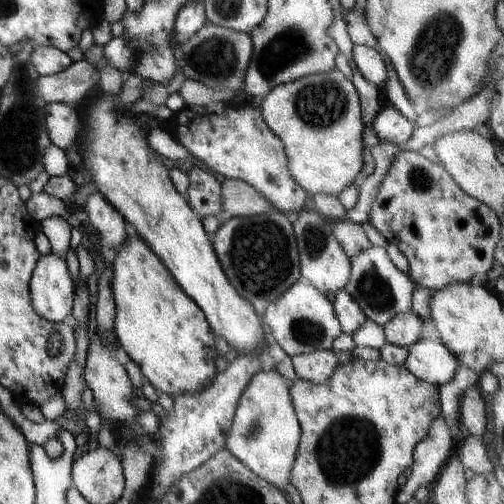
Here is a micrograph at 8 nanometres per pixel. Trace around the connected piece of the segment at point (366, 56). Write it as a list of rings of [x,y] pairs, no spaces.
[[[364,45],[353,46],[353,60],[356,68],[364,75],[364,78],[374,86],[387,84],[388,70],[386,70],[385,54],[378,48]]]

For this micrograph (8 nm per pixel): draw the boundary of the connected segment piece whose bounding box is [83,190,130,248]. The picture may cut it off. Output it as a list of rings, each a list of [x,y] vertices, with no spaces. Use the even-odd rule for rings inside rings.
[[[94,191],[85,205],[83,219],[87,220],[102,236],[102,246],[118,248],[126,242],[130,229],[122,214],[106,202],[106,198],[98,191]]]

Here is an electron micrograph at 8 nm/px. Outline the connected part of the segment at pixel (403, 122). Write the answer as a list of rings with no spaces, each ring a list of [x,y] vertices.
[[[390,106],[380,110],[372,126],[380,138],[398,146],[408,142],[415,131],[413,124]]]

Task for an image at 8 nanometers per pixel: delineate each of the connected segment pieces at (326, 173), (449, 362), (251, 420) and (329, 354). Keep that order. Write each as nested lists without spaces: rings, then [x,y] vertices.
[[[337,68],[276,86],[263,96],[259,110],[268,128],[284,144],[290,176],[306,190],[308,196],[316,193],[338,196],[346,186],[354,184],[364,165],[362,156],[366,147],[363,144],[365,127],[356,87]]]
[[[420,339],[406,350],[408,350],[408,358],[403,365],[416,378],[437,387],[454,378],[459,365],[458,359],[440,339]]]
[[[275,369],[267,372],[260,370],[254,374],[237,402],[225,448],[254,474],[279,488],[290,500],[285,491],[291,482],[290,470],[296,458],[300,436],[301,428],[283,376]]]
[[[316,350],[310,354],[299,354],[292,357],[294,372],[299,379],[312,382],[312,384],[322,384],[334,374],[338,366],[338,358],[334,351]]]

